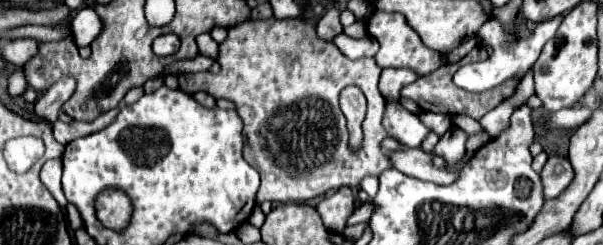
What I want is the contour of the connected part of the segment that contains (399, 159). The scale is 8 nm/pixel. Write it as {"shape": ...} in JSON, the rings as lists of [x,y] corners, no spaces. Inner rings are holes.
{"shape":[[[399,149],[389,153],[389,159],[393,167],[405,171],[405,175],[413,175],[417,179],[425,179],[435,185],[449,185],[459,175],[459,171],[447,171],[445,167],[435,169],[431,163],[431,155],[421,149]]]}

